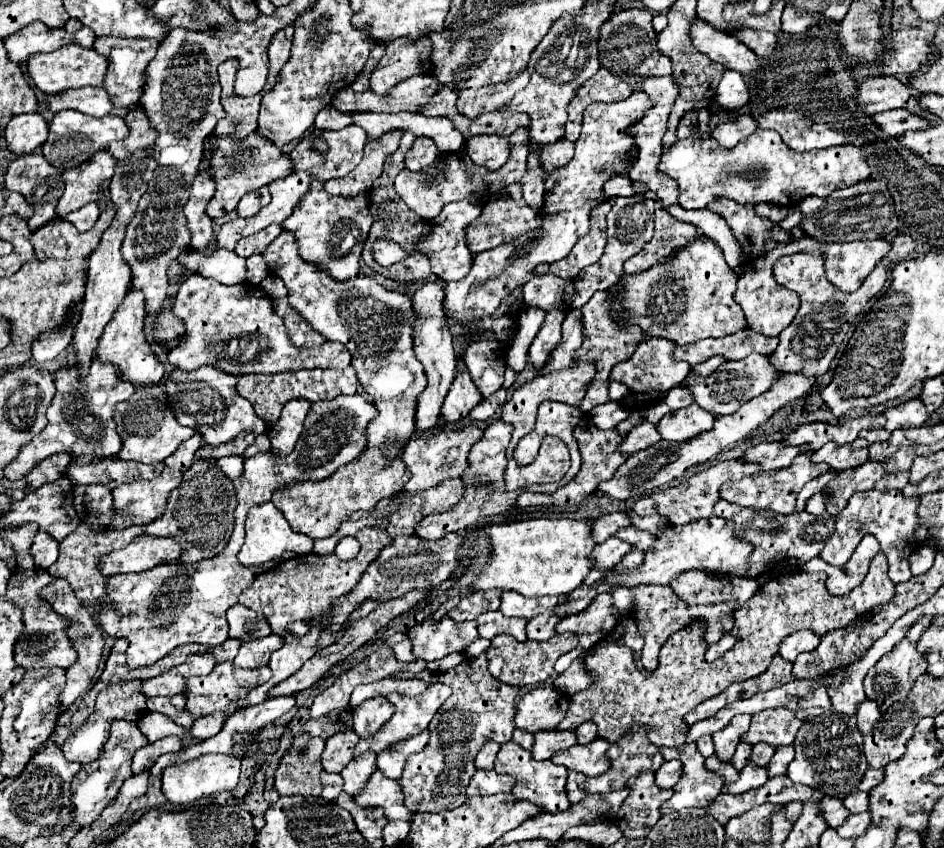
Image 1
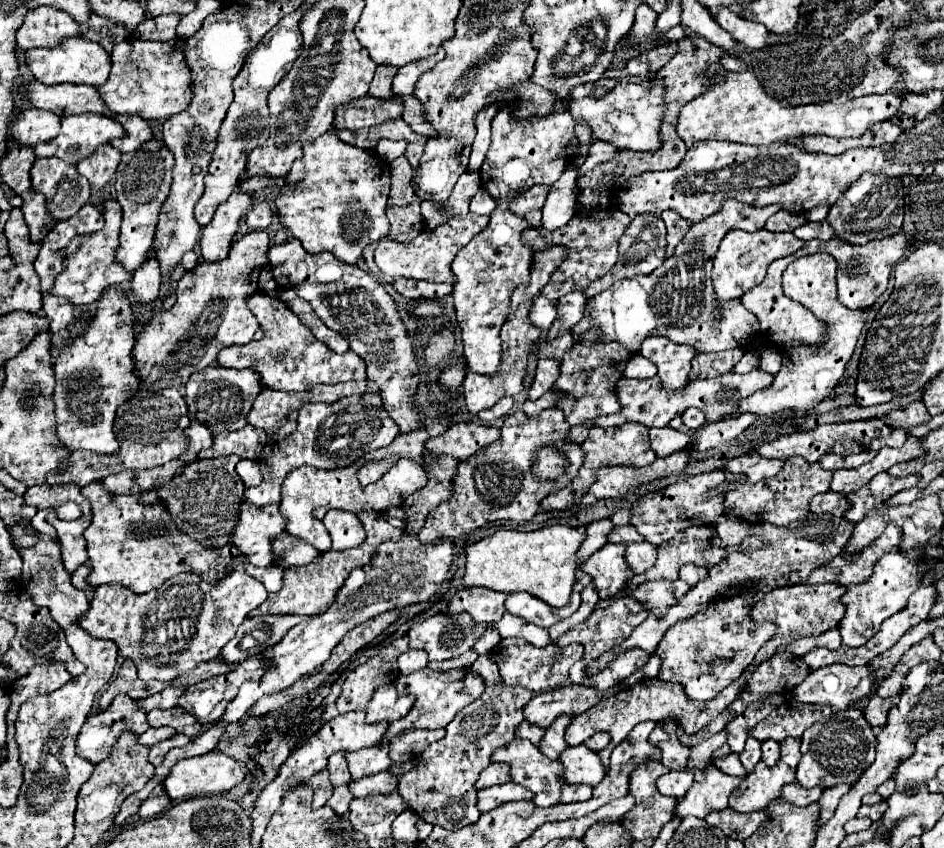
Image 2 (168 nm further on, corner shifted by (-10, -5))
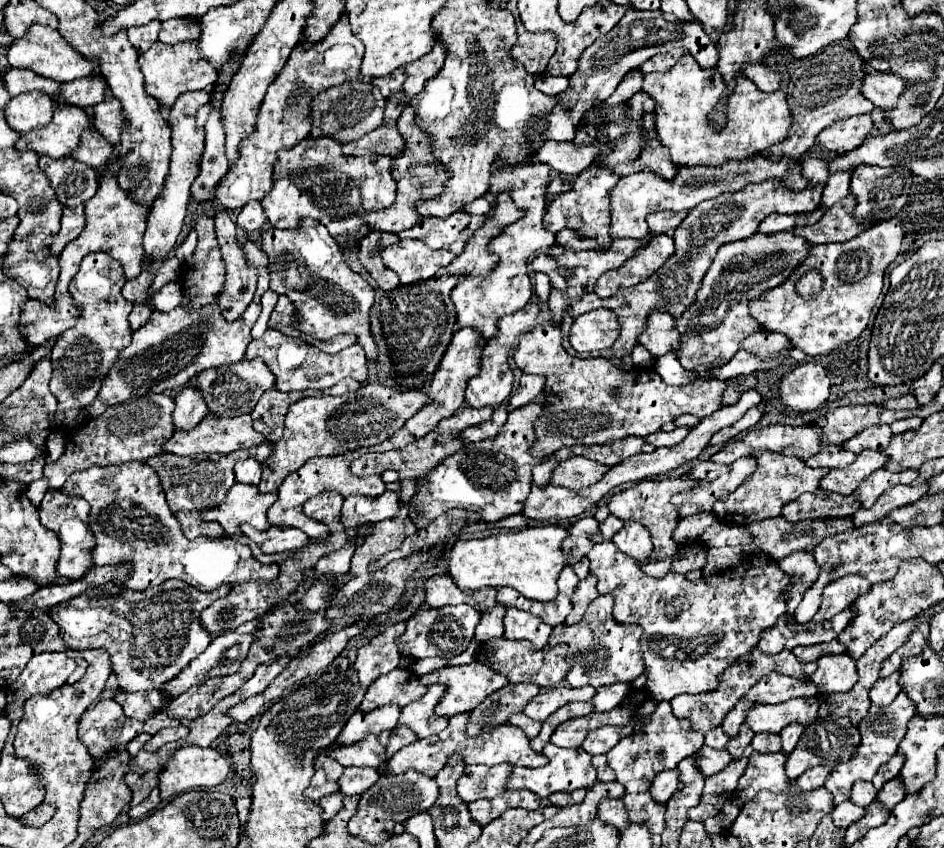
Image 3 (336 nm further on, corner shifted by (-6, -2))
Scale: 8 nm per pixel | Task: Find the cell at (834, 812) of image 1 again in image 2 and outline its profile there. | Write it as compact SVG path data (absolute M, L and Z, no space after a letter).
M881 801L877 805L861 805L857 815L859 817L871 817L871 821L879 821L883 817L885 809L887 809L887 801Z

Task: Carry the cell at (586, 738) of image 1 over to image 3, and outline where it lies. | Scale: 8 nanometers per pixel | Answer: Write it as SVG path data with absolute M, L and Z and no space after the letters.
M635 718L627 726L621 726L621 728L617 726L597 728L587 734L583 742L583 750L589 754L607 754L623 736L629 736L633 732L633 726L635 726Z

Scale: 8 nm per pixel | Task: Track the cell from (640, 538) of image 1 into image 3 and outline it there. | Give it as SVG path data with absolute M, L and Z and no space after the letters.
M611 514L605 522L601 522L597 540L609 540L609 538L613 538L613 536L623 528L623 524L625 524L625 522L623 522L621 518L615 518L615 516Z

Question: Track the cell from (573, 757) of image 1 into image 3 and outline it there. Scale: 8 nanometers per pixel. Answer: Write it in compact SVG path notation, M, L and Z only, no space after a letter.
M547 744L543 748L543 754L549 758L549 764L545 768L535 768L535 770L515 766L507 782L507 790L527 788L535 792L539 798L547 798L553 792L573 792L577 788L591 788L597 782L595 768L591 764L591 754L587 754L583 748L559 748L555 744Z

